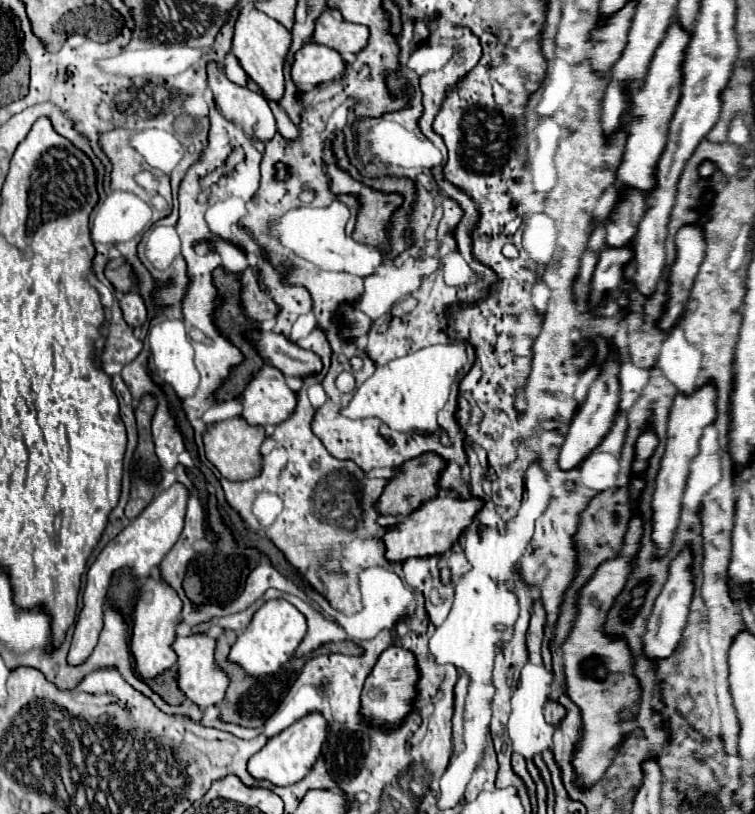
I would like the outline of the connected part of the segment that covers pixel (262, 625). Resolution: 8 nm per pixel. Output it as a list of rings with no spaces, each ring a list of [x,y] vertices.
[[[285,599],[265,601],[253,615],[247,631],[241,633],[233,643],[229,651],[229,661],[239,665],[249,677],[271,675],[291,659],[297,645],[303,641],[305,631],[307,631],[305,617],[289,601]]]

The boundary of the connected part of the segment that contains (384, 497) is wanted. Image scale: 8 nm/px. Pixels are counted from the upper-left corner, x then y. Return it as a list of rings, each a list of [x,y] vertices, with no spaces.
[[[425,453],[421,457],[405,461],[405,465],[399,467],[399,473],[395,477],[391,477],[391,481],[383,489],[381,497],[377,499],[377,503],[375,503],[377,513],[379,515],[409,515],[409,513],[413,513],[423,501],[433,499],[437,495],[437,491],[439,491],[437,479],[439,479],[439,473],[443,467],[445,467],[443,459],[437,457],[435,453]]]

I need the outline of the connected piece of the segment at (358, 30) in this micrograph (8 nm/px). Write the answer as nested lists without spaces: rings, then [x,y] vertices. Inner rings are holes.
[[[323,11],[315,21],[315,31],[311,41],[317,45],[325,45],[341,53],[345,61],[353,61],[353,57],[367,45],[369,29],[357,23],[347,23],[343,19],[333,17],[329,11]]]

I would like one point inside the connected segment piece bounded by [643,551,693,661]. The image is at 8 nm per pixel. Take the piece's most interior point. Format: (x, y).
(668, 619)

